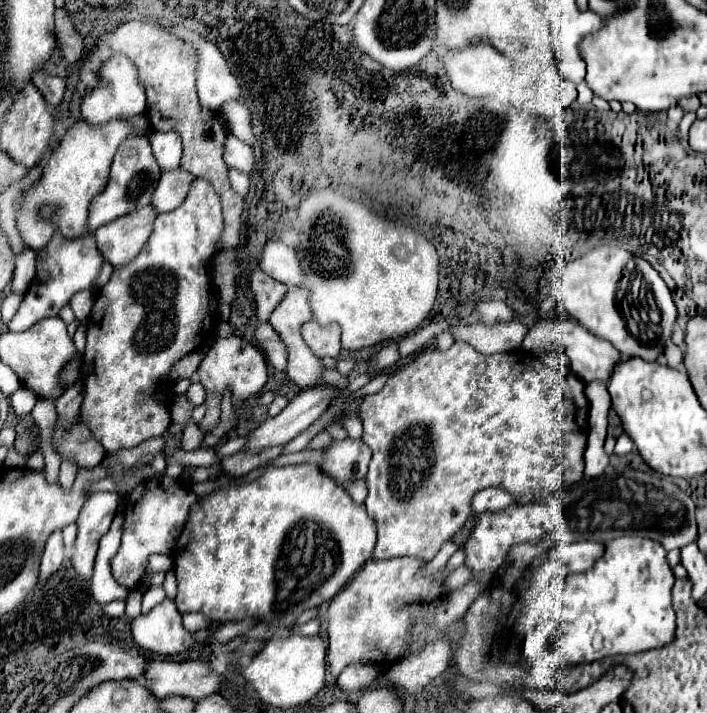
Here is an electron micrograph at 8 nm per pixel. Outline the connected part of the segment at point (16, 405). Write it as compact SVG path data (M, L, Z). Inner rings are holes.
M23 386L9 396L9 404L11 404L11 408L13 408L13 412L15 412L17 416L29 414L31 408L35 406L35 402L37 402L37 394L35 394L33 390L23 388Z

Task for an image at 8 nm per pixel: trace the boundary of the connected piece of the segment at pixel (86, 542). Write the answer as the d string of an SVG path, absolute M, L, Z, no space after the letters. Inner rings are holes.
M97 492L87 498L83 510L77 518L77 540L73 552L73 568L75 572L89 580L93 574L95 552L101 536L109 530L119 504L117 492Z

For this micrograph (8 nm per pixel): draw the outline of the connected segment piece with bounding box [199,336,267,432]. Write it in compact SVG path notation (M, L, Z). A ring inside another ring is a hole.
M227 336L227 338L217 338L213 342L213 346L209 348L207 356L203 358L201 366L199 366L199 374L201 374L201 384L209 390L207 394L207 414L205 418L201 420L199 428L203 432L209 432L217 420L219 420L219 402L221 402L221 394L223 390L229 386L231 392L233 392L233 406L239 406L243 404L243 400L255 396L267 382L267 362L263 358L263 352L251 344L251 342L245 342L237 336Z

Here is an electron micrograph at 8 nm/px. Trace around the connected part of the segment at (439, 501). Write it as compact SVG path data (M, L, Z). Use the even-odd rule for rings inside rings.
M453 342L447 352L427 350L411 366L407 364L403 370L389 376L383 390L379 390L377 394L365 396L365 400L359 406L359 418L363 420L363 430L365 430L363 442L373 450L373 458L371 458L369 472L367 472L369 494L365 500L367 512L377 522L377 544L373 550L373 558L375 560L387 560L387 558L395 558L395 556L419 556L423 560L431 560L439 552L441 544L445 540L449 540L467 522L467 518L471 514L469 504L471 504L471 498L477 490L483 490L489 486L503 488L515 496L517 504L529 504L529 502L539 502L539 500L549 498L561 486L567 488L567 486L575 486L577 482L581 482L583 480L583 468L585 468L585 450L587 450L587 428L589 428L587 426L587 410L589 410L589 404L587 404L587 398L583 392L585 384L581 380L575 380L575 418L573 418L573 380L575 380L573 376L561 376L559 374L559 392L557 392L557 372L553 372L545 366L541 368L541 362L533 356L531 356L531 362L519 360L519 356L515 356L513 352L483 356L483 354L475 352L465 342ZM425 436L429 438L429 454L425 454Z

